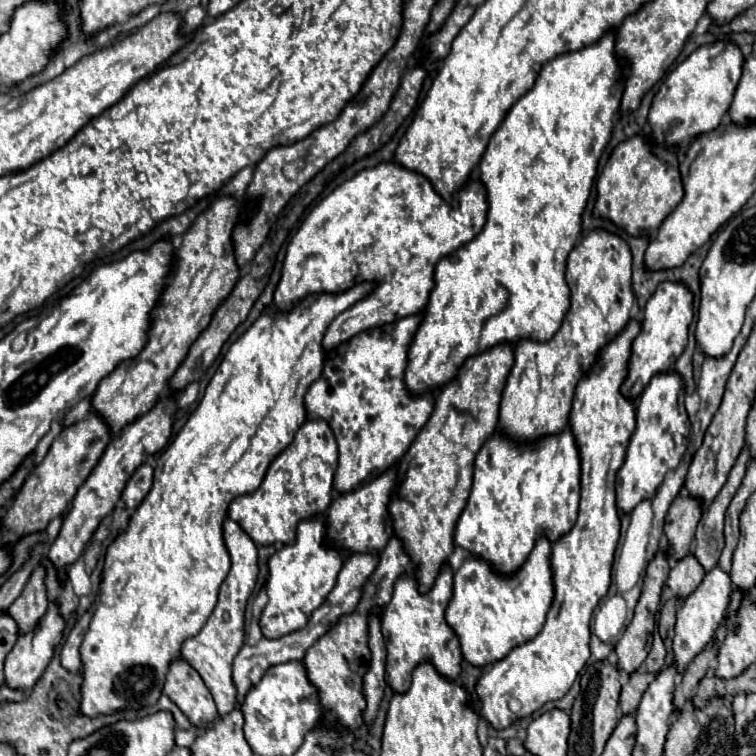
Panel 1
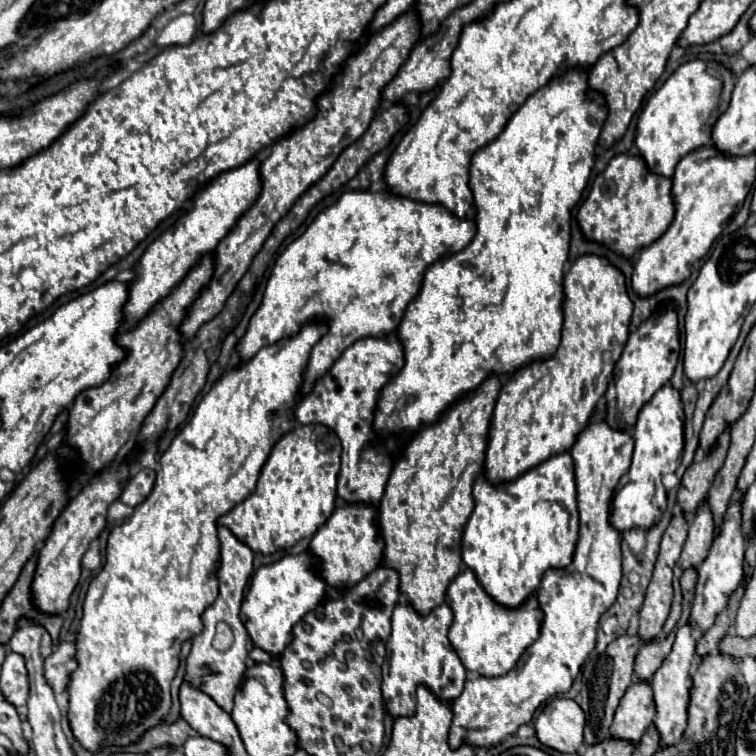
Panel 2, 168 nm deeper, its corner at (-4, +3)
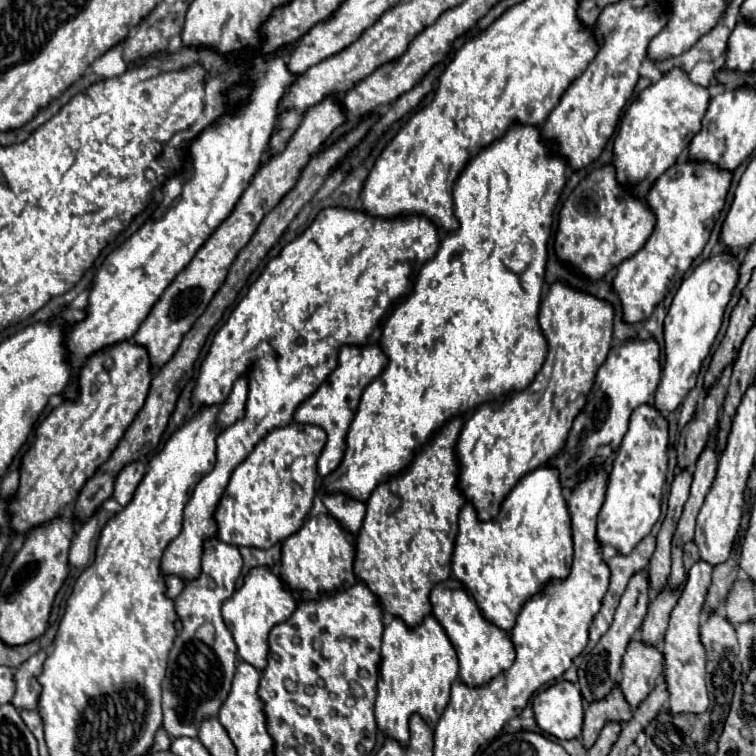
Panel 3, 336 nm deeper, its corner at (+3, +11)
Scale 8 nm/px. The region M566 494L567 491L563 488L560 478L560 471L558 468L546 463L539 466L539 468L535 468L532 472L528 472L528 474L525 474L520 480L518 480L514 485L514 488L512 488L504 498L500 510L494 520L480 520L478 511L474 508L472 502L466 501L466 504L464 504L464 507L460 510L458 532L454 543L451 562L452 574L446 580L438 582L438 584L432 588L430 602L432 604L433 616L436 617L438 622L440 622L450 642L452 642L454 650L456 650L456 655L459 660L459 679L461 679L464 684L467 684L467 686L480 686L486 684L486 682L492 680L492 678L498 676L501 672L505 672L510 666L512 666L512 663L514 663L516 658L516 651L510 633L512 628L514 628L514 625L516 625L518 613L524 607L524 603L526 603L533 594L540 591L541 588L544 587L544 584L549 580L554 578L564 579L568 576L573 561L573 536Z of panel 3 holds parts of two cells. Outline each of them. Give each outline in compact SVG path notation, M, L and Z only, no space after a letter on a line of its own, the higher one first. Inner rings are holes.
M546 463L518 480L494 520L480 520L478 511L468 501L459 512L451 573L472 594L484 618L508 633L533 594L549 580L568 576L573 561L573 536L566 494L560 471Z
M453 574L443 582L438 582L432 588L430 602L432 604L433 616L440 622L450 642L452 642L454 650L456 650L456 655L459 660L459 679L464 684L467 684L467 686L486 684L486 682L492 680L492 678L498 676L501 672L505 672L512 666L516 658L516 651L510 633L498 628L498 626L495 626L492 622L484 618L482 610L478 607L478 603L474 600L472 594L468 593L464 584L456 579Z

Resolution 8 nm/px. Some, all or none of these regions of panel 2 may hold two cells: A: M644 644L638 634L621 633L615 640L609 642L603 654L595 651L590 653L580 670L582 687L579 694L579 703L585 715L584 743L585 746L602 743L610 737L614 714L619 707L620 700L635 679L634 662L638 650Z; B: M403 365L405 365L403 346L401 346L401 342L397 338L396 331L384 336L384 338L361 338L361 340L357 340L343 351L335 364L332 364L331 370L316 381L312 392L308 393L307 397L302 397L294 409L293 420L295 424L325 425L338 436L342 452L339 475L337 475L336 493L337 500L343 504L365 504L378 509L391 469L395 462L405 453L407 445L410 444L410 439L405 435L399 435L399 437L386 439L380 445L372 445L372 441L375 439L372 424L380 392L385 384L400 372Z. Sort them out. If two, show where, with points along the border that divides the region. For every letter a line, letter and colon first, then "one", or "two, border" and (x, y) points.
A: one
B: one

